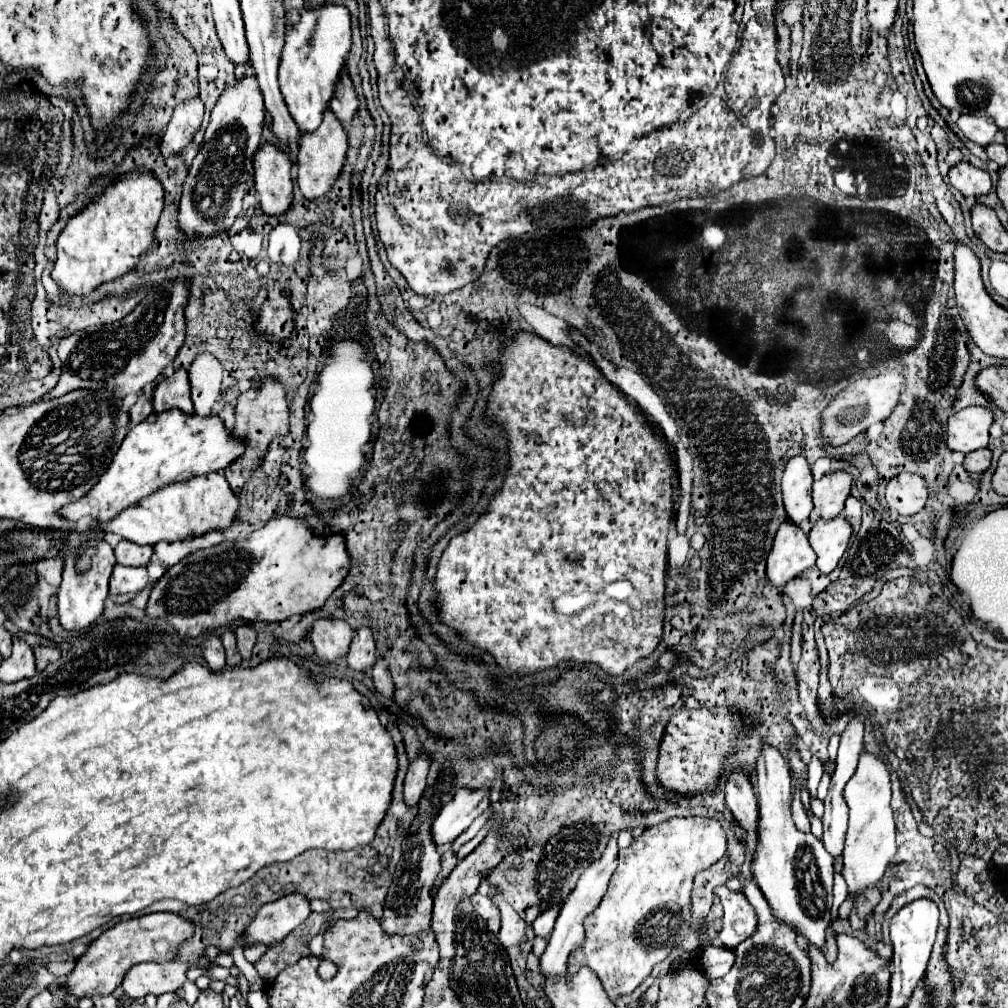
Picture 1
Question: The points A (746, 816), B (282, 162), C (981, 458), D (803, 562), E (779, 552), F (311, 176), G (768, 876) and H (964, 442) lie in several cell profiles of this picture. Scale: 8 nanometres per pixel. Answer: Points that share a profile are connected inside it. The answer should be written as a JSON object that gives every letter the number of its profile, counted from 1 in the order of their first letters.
{"A":1,"B":2,"C":3,"D":4,"E":4,"F":5,"G":6,"H":7}

